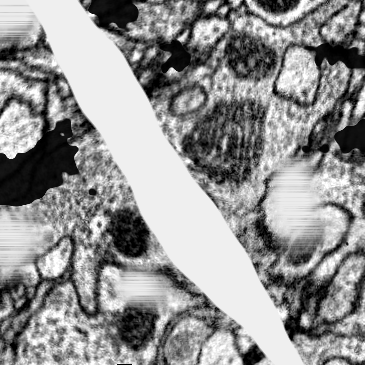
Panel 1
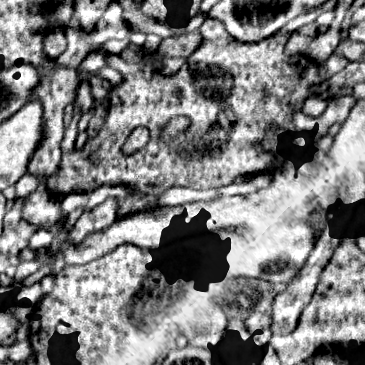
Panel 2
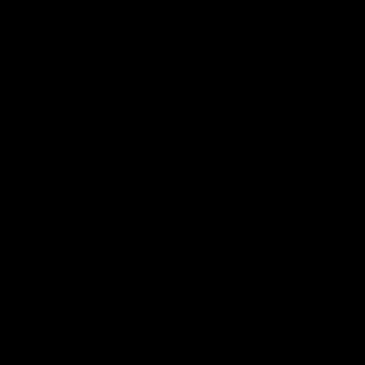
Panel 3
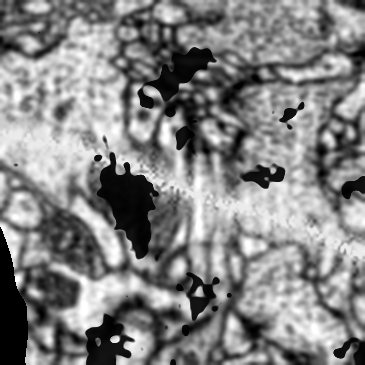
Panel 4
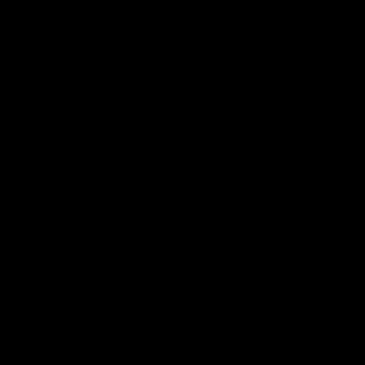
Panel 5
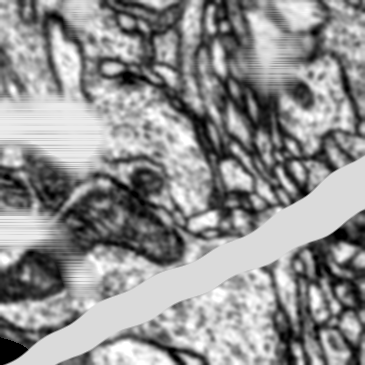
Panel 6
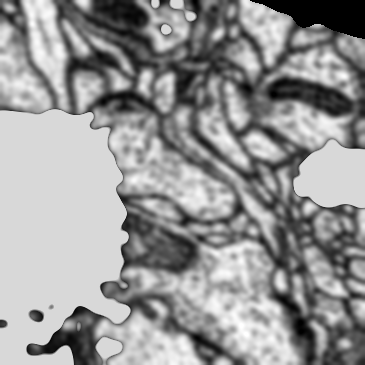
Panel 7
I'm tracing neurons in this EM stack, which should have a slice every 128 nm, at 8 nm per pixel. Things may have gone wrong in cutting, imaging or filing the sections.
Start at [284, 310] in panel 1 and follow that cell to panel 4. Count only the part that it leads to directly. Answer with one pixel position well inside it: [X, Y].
[36, 255]

